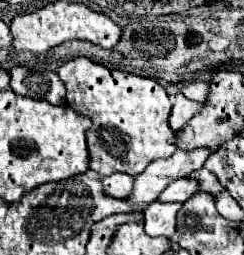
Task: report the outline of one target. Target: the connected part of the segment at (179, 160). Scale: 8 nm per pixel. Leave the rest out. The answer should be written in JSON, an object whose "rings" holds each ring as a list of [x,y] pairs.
{"rings":[[[196,148],[194,152],[176,150],[166,160],[150,162],[146,172],[142,172],[134,178],[134,188],[132,188],[130,196],[126,198],[126,202],[142,212],[148,204],[152,204],[160,196],[160,192],[170,182],[174,182],[178,178],[186,178],[194,170],[200,170],[208,156],[210,154],[206,152],[206,148]]]}

